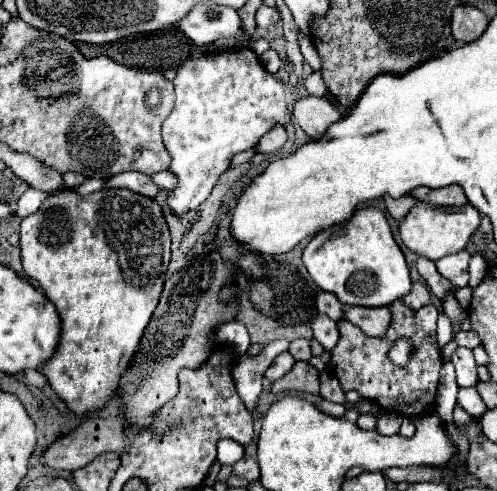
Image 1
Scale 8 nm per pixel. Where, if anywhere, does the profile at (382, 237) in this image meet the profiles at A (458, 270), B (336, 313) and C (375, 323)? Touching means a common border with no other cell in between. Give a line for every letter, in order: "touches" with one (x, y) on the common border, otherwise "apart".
A: apart
B: touches (333, 294)
C: touches (366, 306)

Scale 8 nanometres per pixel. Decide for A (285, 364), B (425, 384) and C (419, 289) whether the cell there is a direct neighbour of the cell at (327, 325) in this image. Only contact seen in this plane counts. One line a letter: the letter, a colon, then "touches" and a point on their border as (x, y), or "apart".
A: apart
B: touches (338, 336)
C: apart

